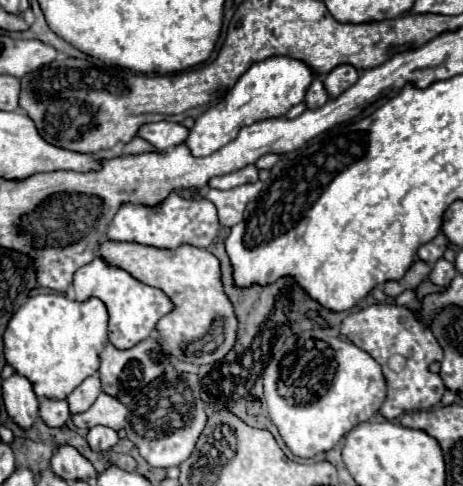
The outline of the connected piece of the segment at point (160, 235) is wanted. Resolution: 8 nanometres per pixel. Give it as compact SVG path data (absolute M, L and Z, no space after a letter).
M171 192L157 206L143 206L131 202L121 204L105 232L105 240L141 242L141 244L153 244L157 248L175 248L181 246L183 242L199 242L199 248L207 248L215 240L219 226L221 224L217 218L217 208L211 200L203 198L195 202L191 198L183 198L183 194Z

